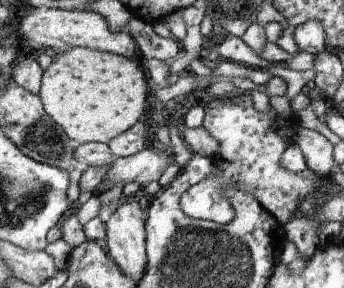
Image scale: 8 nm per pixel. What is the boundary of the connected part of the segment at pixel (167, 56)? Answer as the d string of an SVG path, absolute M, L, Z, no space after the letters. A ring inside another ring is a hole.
M131 17L126 24L127 31L136 42L138 47L137 53L139 58L149 60L150 58L159 58L159 60L173 60L183 53L181 43L169 36L163 38L158 36L152 27L152 23L145 20Z

